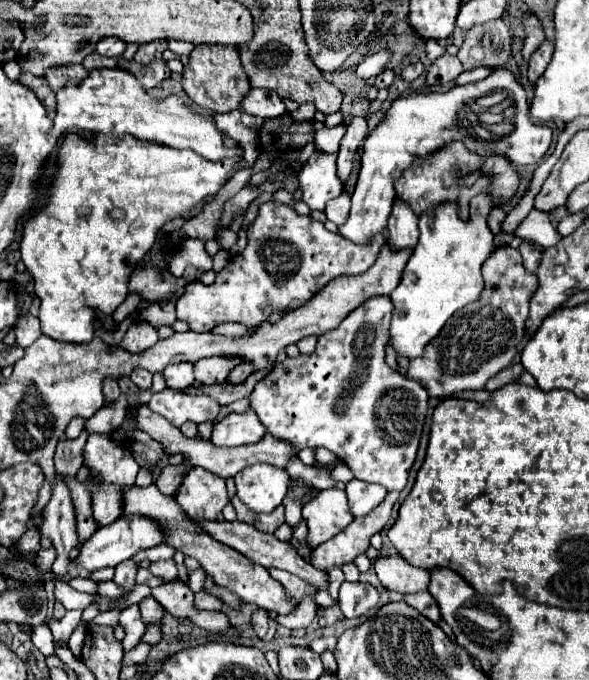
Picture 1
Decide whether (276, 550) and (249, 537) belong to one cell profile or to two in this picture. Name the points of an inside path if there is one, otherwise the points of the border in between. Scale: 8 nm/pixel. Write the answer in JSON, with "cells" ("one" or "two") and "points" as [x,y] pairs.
{"cells":"one","points":[[261,546]]}

